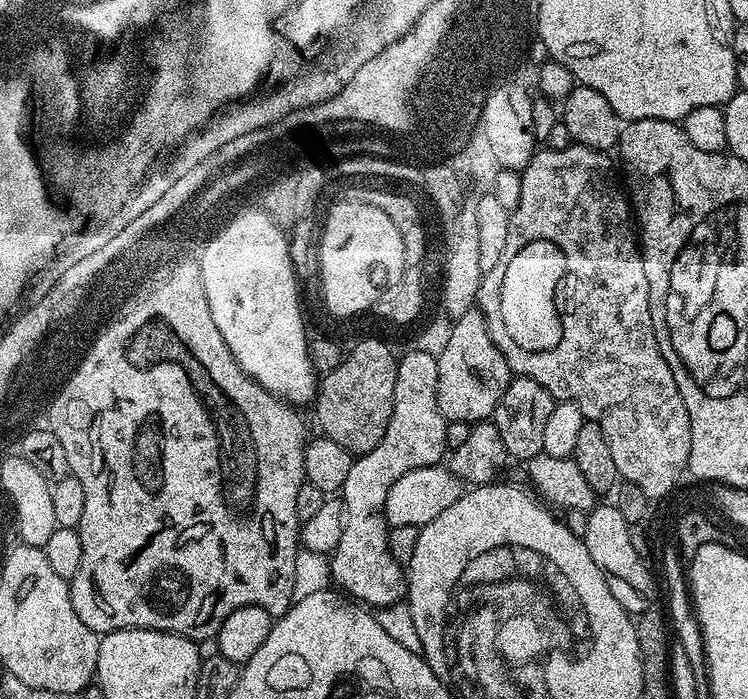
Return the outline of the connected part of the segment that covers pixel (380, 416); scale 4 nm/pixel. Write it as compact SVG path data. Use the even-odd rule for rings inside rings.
M360 340L351 349L347 349L344 361L334 370L323 373L319 377L314 405L316 404L316 420L327 439L338 442L353 457L366 454L382 442L382 434L386 434L386 426L390 422L390 414L394 410L394 378L396 377L397 353L392 353L380 340Z

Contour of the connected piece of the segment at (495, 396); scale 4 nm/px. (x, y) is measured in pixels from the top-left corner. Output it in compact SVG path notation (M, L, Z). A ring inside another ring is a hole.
M479 307L466 310L450 331L450 340L438 362L438 406L445 420L475 424L484 422L491 417L498 406L502 394L506 394L506 386L514 378L502 350L490 338L490 330L486 326L486 318Z

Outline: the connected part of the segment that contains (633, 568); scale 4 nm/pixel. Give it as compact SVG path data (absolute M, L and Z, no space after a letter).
M597 503L588 513L586 534L582 539L590 558L594 558L594 566L598 566L606 586L610 586L610 594L618 598L618 602L628 613L645 612L657 603L656 580L648 569L649 561L640 556L638 550L634 550L634 545L630 543L630 526L626 518L622 518L622 510L618 510L615 503Z

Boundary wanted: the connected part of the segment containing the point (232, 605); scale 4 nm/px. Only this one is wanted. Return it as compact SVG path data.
M180 267L178 270L170 270L165 276L158 276L154 282L150 282L138 294L138 298L133 304L122 314L122 318L114 326L111 326L110 330L103 335L103 339L100 339L99 343L96 344L95 349L91 351L91 356L88 356L87 363L84 363L79 375L76 376L75 380L72 380L72 384L68 385L67 392L64 392L63 396L60 396L60 400L56 401L56 406L52 411L52 424L55 424L56 437L66 449L68 471L78 478L78 482L82 482L82 491L86 494L86 506L82 510L82 522L78 529L82 538L82 566L78 566L78 574L74 574L74 578L70 582L70 598L74 606L74 614L78 614L78 618L82 618L82 622L86 622L86 626L90 626L90 630L94 630L98 634L117 632L123 628L155 628L157 632L172 632L175 636L184 636L193 642L211 641L222 626L222 622L226 622L226 618L230 618L230 614L234 614L234 610L238 610L242 606L264 608L274 618L285 616L294 603L292 598L294 594L294 566L300 544L300 525L302 523L294 510L294 497L298 494L298 486L306 483L304 479L306 435L304 436L304 424L296 412L299 411L293 405L281 400L279 396L273 396L259 384L255 384L240 369L234 354L230 354L222 334L218 334L218 330L214 326L214 318L210 315L210 302L206 302L206 294L201 288L197 273L193 271L193 268Z

